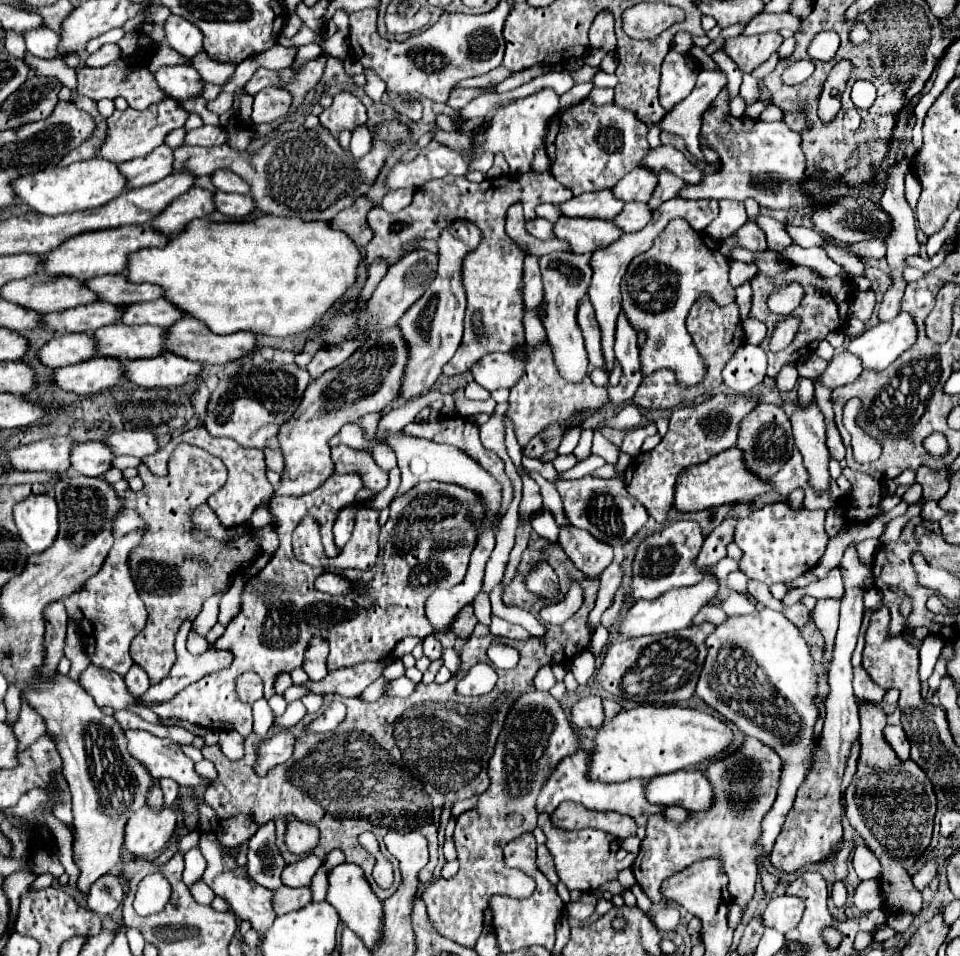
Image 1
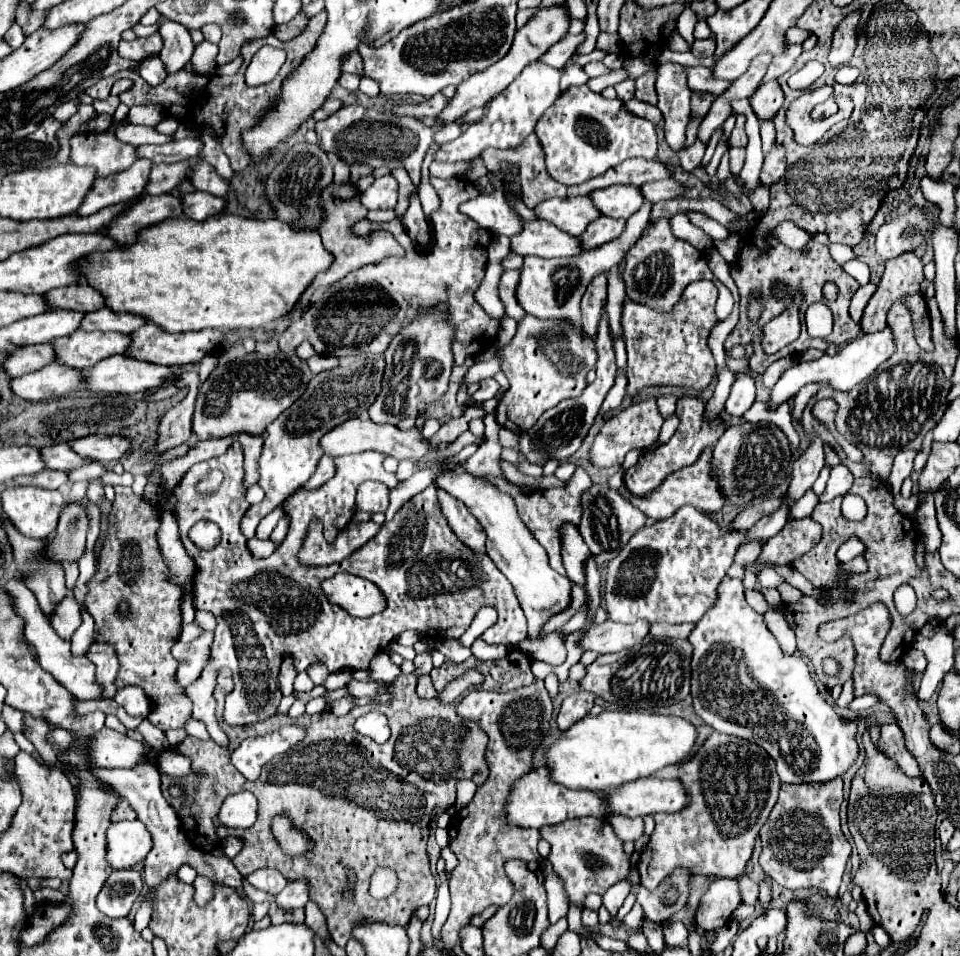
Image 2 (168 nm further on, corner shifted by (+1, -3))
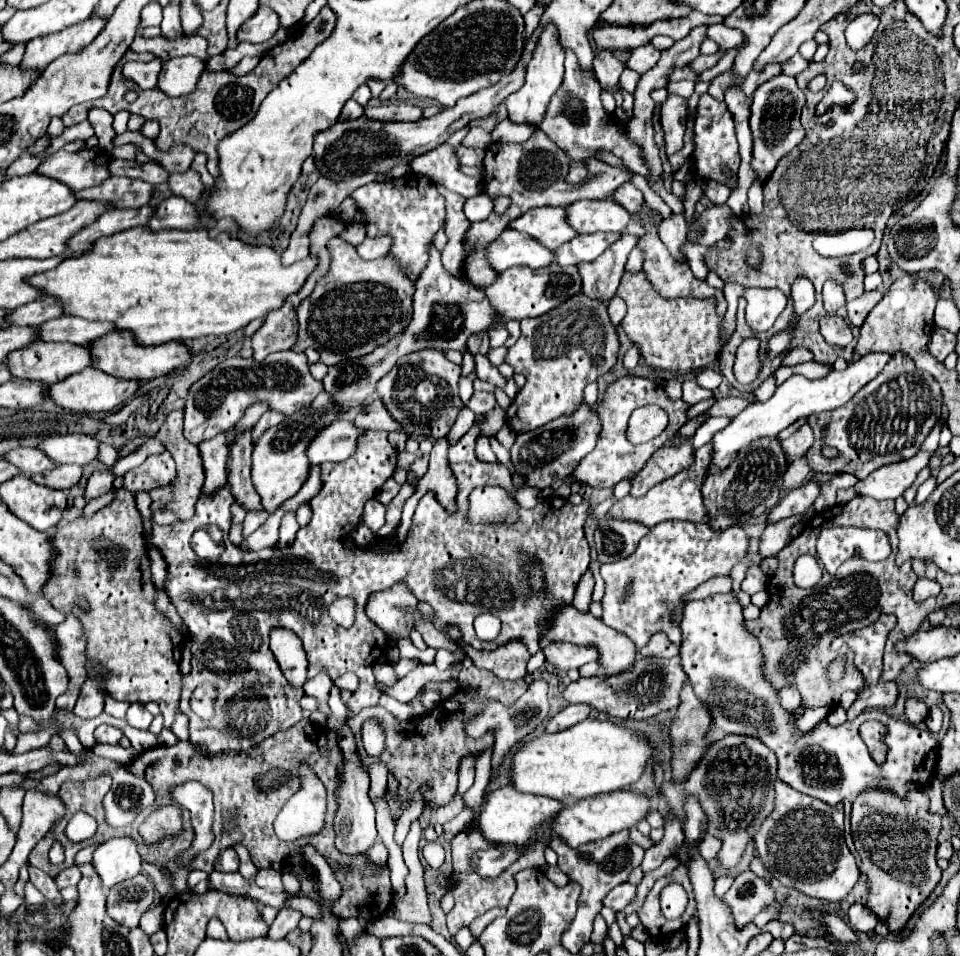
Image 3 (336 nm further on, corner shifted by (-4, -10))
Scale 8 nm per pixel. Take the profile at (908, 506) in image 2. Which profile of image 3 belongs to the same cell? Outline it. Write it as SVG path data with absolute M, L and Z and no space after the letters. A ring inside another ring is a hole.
M936 478L927 479L917 490L915 504L923 504L936 488Z

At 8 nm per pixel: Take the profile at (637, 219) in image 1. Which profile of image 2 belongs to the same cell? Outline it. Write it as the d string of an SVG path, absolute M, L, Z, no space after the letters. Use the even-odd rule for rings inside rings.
M598 217L588 225L588 229L580 235L584 249L596 249L608 241L614 241L622 235L626 221L618 221L612 217Z

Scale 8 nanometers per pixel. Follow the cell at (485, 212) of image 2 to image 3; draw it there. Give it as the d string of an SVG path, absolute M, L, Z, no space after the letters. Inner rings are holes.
M477 194L477 196L465 200L463 212L471 222L485 220L493 212L493 202L487 198L487 194Z

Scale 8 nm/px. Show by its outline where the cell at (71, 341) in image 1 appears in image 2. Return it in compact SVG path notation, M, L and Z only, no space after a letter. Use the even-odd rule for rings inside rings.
M30 345L22 349L14 349L6 359L4 367L12 377L22 377L30 371L38 371L50 363L54 363L54 347L52 345Z

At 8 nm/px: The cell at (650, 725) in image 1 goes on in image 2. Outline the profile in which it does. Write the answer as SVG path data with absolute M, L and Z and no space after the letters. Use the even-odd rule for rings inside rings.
M604 711L596 717L588 715L564 731L548 749L546 763L552 769L552 779L568 789L606 791L618 789L618 785L640 777L650 777L668 765L686 761L696 747L696 739L698 729L682 717L650 715L640 711Z

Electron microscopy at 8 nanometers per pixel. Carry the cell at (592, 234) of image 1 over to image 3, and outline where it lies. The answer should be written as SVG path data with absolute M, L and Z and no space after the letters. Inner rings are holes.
M503 230L503 234L487 246L487 262L495 272L511 266L543 268L553 262L553 252L523 232Z

